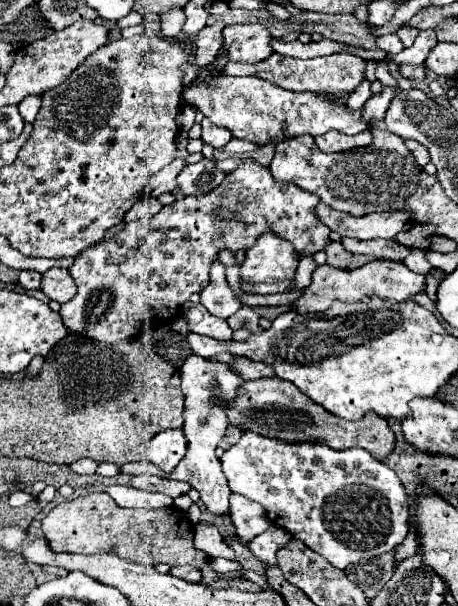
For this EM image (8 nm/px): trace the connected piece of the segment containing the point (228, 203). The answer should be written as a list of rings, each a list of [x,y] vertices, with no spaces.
[[[244,162],[238,170],[230,172],[224,182],[204,196],[186,196],[164,206],[156,216],[128,222],[120,234],[112,240],[102,242],[94,248],[84,250],[70,268],[78,292],[76,296],[62,304],[60,316],[68,332],[78,332],[82,336],[102,340],[106,344],[120,342],[124,338],[138,338],[152,328],[168,324],[180,312],[180,306],[196,292],[202,292],[210,282],[210,262],[216,260],[218,250],[230,248],[232,254],[238,250],[248,250],[254,240],[268,228],[278,232],[282,238],[290,240],[298,256],[312,256],[330,242],[330,228],[324,226],[312,212],[320,200],[316,194],[300,190],[290,182],[278,182],[272,178],[270,170],[258,162]]]

